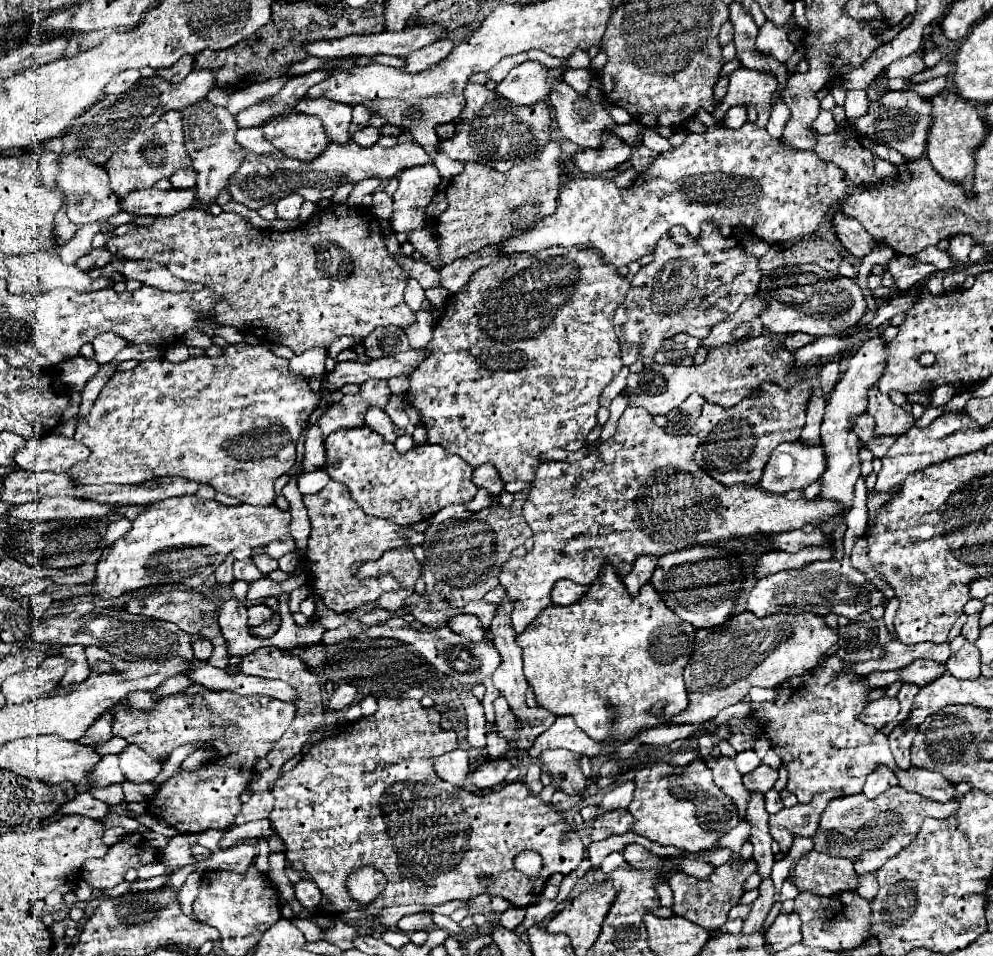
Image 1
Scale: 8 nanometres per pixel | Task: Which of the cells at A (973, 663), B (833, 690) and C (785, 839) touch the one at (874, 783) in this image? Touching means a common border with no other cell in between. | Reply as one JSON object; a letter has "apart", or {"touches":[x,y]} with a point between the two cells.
{"A":"apart","B":{"touches":[874,770]},"C":"apart"}

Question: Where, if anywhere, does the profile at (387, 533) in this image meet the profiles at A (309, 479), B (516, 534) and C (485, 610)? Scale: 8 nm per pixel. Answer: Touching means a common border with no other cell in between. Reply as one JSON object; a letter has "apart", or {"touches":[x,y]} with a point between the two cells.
{"A":{"touches":[319,490]},"B":{"touches":[423,538]},"C":"apart"}

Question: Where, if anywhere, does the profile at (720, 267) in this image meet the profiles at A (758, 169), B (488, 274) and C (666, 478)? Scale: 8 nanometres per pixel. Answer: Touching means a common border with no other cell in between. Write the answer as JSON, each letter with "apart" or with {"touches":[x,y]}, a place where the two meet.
{"A":{"touches":[686,232]},"B":{"touches":[613,323]},"C":"apart"}

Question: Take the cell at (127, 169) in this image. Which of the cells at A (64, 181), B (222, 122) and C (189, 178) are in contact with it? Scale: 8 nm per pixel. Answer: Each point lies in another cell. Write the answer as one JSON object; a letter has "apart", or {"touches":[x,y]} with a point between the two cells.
{"A":{"touches":[109,182]},"B":{"touches":[184,140]},"C":{"touches":[180,169]}}

